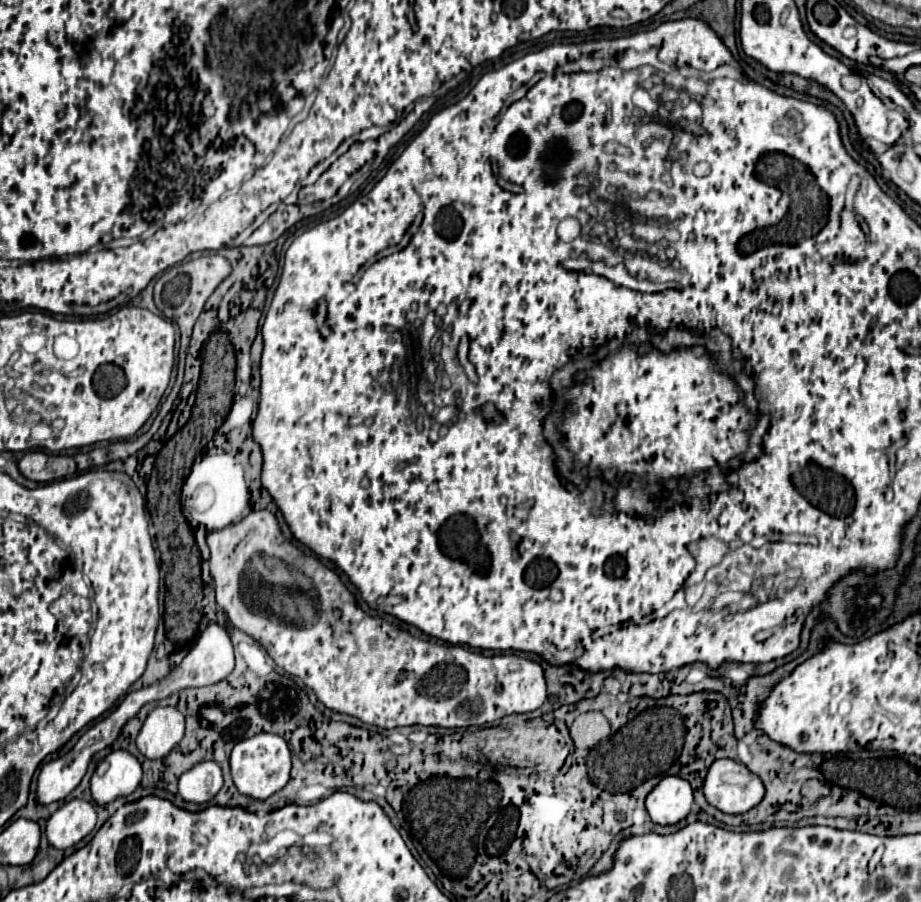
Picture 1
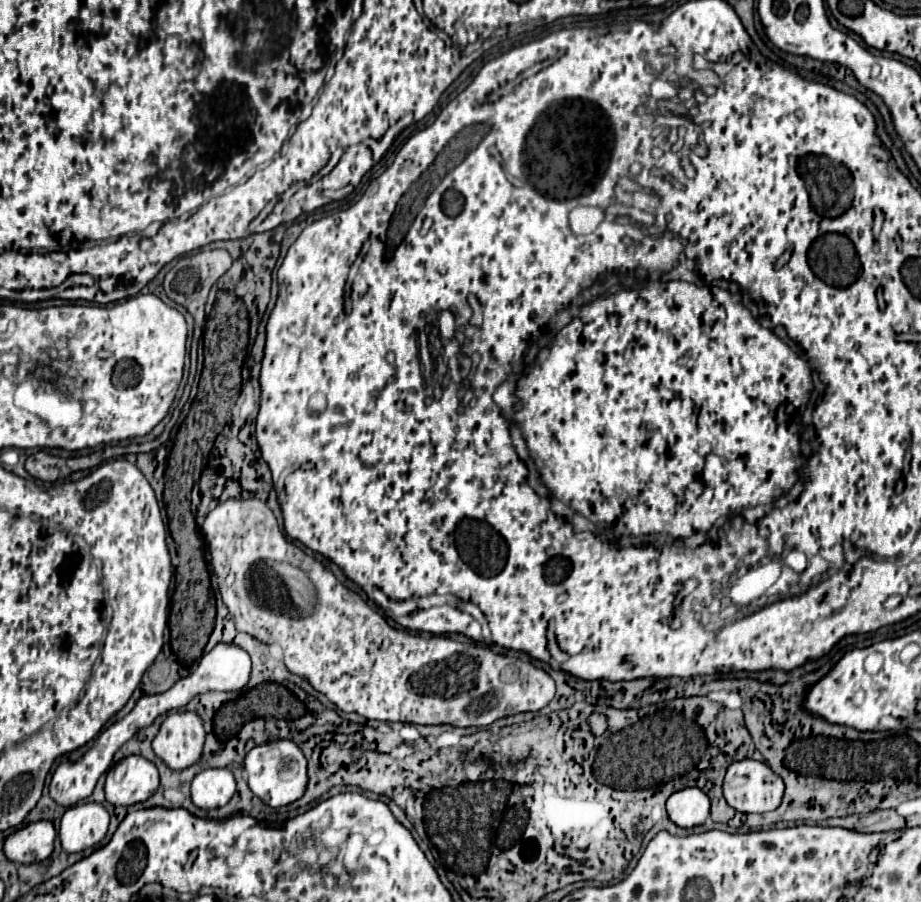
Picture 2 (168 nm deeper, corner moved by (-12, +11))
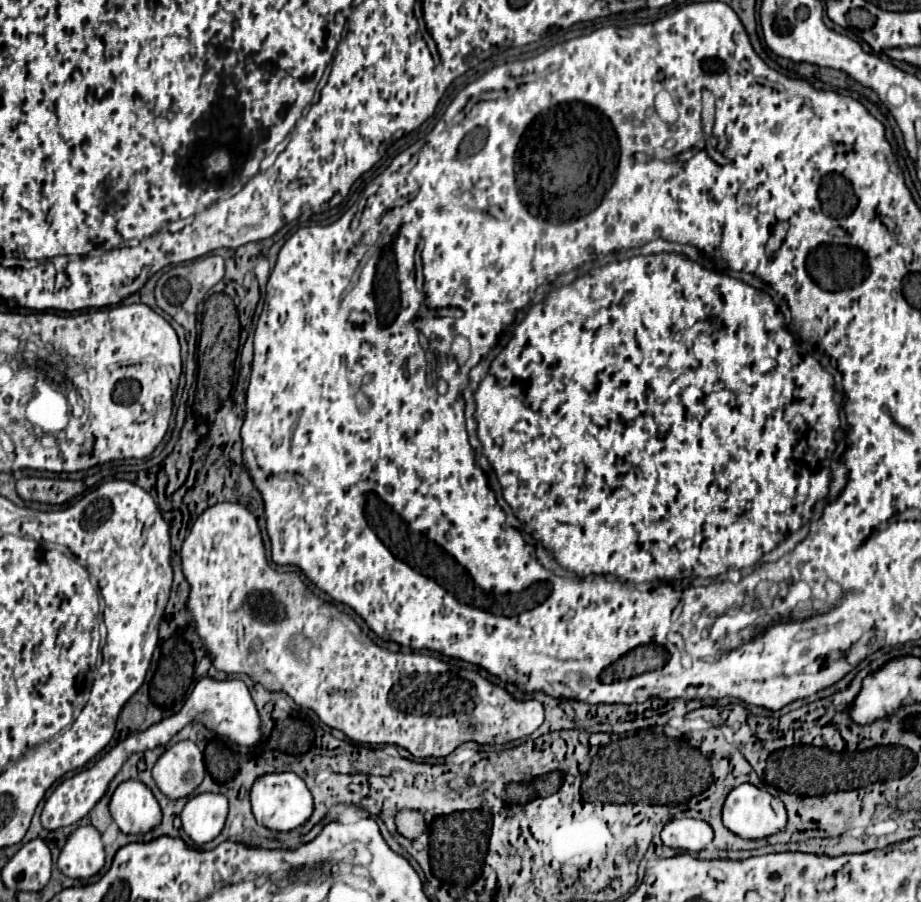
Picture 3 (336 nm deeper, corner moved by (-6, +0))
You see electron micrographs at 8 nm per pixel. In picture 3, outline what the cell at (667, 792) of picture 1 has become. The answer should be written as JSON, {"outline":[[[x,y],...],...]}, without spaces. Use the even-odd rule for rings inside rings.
{"outline":[[[672,818],[664,824],[662,830],[662,842],[684,852],[698,852],[706,848],[712,836],[714,832],[710,824],[696,818]]]}

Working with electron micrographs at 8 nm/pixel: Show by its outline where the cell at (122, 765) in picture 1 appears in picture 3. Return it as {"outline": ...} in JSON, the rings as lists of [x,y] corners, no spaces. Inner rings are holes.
{"outline":[[[126,780],[110,796],[112,820],[124,834],[148,832],[160,822],[160,806],[150,788],[140,780]]]}

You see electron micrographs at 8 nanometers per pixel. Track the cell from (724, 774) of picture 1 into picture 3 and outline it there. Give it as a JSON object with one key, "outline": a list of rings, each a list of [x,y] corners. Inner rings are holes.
{"outline":[[[740,784],[732,788],[726,796],[722,820],[730,832],[742,838],[762,838],[762,836],[780,832],[786,826],[786,810],[782,800],[768,794],[764,788],[756,788],[754,784]]]}

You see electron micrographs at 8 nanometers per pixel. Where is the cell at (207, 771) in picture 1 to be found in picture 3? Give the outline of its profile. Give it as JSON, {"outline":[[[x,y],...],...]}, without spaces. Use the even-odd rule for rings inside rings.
{"outline":[[[204,792],[188,798],[182,810],[182,828],[196,844],[204,844],[220,834],[226,814],[228,798],[224,794]]]}

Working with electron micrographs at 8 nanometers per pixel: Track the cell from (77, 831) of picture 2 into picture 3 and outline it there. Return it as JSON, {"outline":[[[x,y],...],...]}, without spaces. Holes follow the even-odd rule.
{"outline":[[[78,826],[70,832],[58,856],[58,868],[72,878],[90,878],[104,866],[104,844],[92,826]]]}

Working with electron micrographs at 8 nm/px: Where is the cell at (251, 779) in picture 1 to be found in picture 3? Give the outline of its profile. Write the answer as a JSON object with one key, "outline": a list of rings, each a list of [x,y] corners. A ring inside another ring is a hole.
{"outline":[[[292,770],[258,776],[252,784],[250,800],[252,800],[252,812],[256,822],[278,832],[288,832],[292,828],[298,828],[312,814],[312,794],[306,782]]]}

